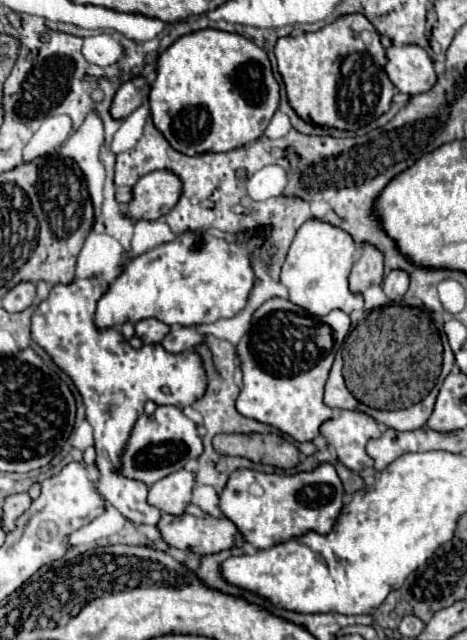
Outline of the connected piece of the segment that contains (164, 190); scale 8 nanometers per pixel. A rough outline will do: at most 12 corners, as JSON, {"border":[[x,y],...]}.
{"border":[[168,169],[134,185],[128,217],[154,221],[170,213],[182,181]]}

